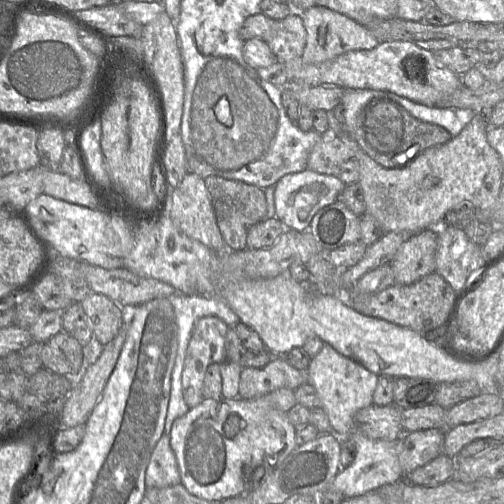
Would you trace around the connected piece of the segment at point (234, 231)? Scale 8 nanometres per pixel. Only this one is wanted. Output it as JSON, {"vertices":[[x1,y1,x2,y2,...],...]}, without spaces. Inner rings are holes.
{"vertices":[[219,176,204,178,215,212,217,225,227,246,227,250,244,250,247,247,248,229,265,219,267,201,264,189,242,181,225,179]]}

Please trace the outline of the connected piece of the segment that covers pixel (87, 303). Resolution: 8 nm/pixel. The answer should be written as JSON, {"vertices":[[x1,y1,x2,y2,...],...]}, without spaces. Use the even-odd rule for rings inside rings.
{"vertices":[[92,293,80,303,90,321,94,339,105,346,124,324,124,308,98,293]]}

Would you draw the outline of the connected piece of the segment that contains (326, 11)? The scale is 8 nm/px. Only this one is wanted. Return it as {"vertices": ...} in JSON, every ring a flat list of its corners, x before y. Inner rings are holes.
{"vertices":[[310,7,294,12,301,17,306,30,304,64,320,64,350,51,371,50,379,44,362,25,329,8]]}

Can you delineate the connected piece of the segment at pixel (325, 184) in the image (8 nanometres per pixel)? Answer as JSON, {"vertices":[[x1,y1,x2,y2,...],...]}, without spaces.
{"vertices":[[303,170,280,178,275,184,275,218,284,225,298,231,308,231,315,214,322,208,334,203,346,184,335,176]]}

